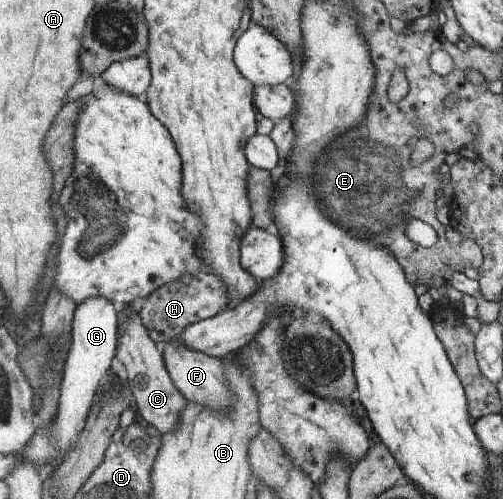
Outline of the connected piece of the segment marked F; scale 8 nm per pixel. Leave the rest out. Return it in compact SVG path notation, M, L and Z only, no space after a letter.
M179 340L162 346L165 364L175 386L190 401L216 408L219 412L231 406L231 391L226 381L226 372L223 359L213 358L205 353L189 348Z

